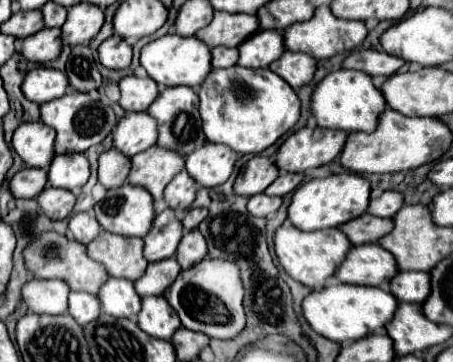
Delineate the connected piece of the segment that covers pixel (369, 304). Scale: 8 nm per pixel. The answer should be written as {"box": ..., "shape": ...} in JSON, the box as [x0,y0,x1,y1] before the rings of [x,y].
{"box":[303,284,399,344],"shape":[[[329,284],[321,292],[315,290],[303,300],[303,316],[313,326],[313,330],[319,332],[321,336],[339,344],[347,344],[385,328],[385,324],[393,318],[397,306],[399,300],[391,292],[381,288]]]}

